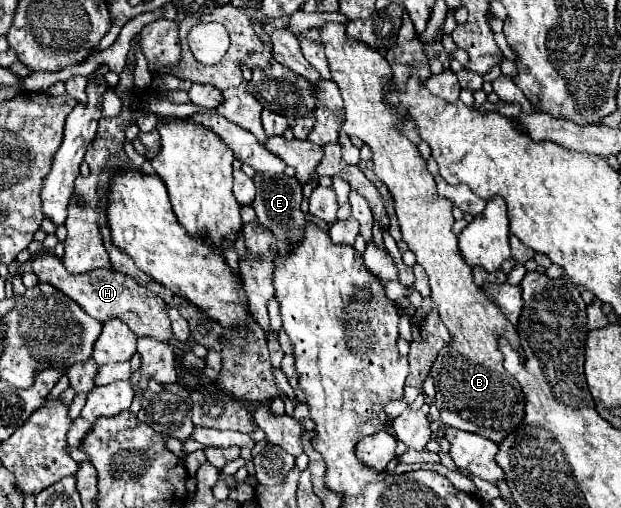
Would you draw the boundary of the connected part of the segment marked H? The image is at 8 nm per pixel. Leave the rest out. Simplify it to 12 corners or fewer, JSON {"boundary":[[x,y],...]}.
{"boundary":[[51,251],[33,255],[41,283],[91,317],[117,315],[137,337],[167,341],[163,299],[129,275],[71,275]]}

